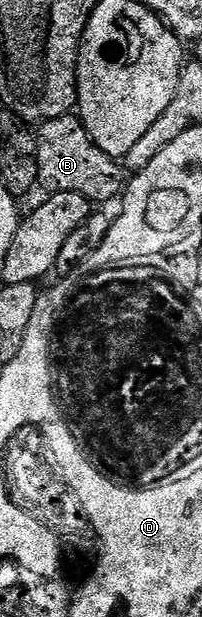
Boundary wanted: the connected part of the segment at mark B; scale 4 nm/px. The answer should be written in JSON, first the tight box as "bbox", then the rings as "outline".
{"bbox":[35,114,126,204],"outline":[[[63,114],[60,118],[46,120],[39,123],[35,135],[38,144],[39,185],[45,186],[45,191],[78,192],[78,196],[86,196],[93,204],[121,197],[126,186],[121,163],[98,148],[79,117]]]}

